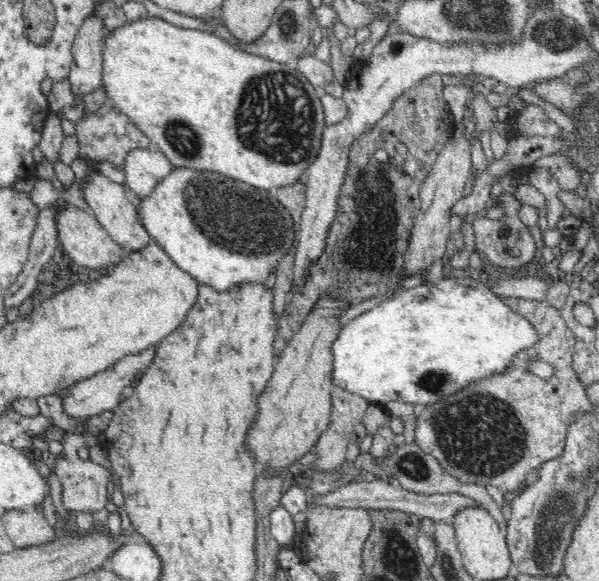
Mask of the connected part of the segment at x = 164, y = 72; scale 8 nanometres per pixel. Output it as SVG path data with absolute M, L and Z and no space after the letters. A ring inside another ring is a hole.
M159 17L128 21L121 27L110 31L104 41L102 58L102 83L106 91L107 101L110 101L115 109L118 109L123 115L127 115L130 121L157 145L157 149L161 149L167 155L169 162L176 168L207 169L207 171L223 173L227 177L245 181L245 183L259 187L259 189L276 189L290 186L302 179L304 171L320 153L321 133L325 129L322 101L319 100L315 87L307 81L307 78L294 64L283 64L263 56L250 54L230 44L219 35L205 33L198 29L177 27Z

